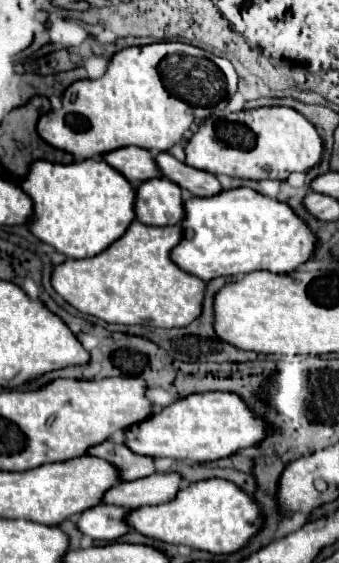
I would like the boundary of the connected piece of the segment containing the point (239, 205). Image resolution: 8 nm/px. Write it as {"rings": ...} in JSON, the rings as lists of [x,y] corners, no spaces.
{"rings":[[[252,188],[224,190],[222,194],[216,194],[212,198],[190,198],[188,202],[184,202],[184,208],[184,238],[172,250],[172,260],[188,274],[194,274],[206,282],[218,276],[240,276],[254,270],[268,270],[272,274],[292,274],[314,256],[316,234],[308,228],[308,224],[300,216],[296,216],[288,204],[266,198]]]}

